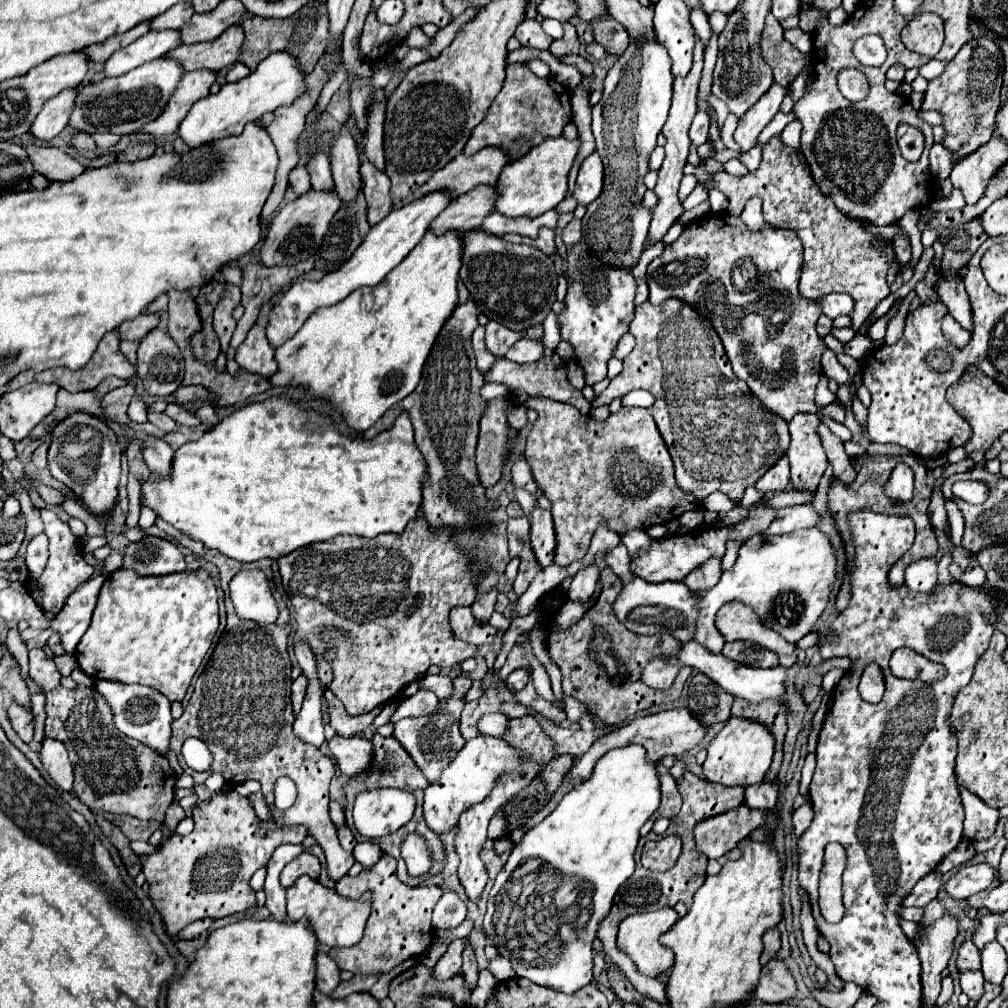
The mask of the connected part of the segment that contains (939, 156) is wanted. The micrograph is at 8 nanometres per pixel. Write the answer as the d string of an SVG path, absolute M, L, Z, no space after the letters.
M934 142L934 146L930 148L930 170L934 176L938 176L940 180L948 178L952 172L952 160L954 160L954 152L946 150L940 142Z

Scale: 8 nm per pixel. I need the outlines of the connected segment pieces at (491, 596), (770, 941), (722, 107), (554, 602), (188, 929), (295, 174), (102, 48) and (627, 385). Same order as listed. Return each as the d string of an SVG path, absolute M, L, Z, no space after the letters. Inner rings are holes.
M492 588L490 592L482 594L482 596L472 604L472 612L474 612L476 620L486 622L486 620L492 616L492 612L494 612L494 604L496 604L496 596L498 596L498 590Z
M778 928L768 930L768 932L764 934L762 942L764 942L764 952L762 952L762 956L760 956L760 964L764 966L768 960L772 960L772 958L776 956L776 952L778 952L778 948L780 948L780 932L778 932Z
M710 94L708 96L708 101L711 104L711 106L714 108L714 110L717 114L718 125L719 125L718 127L719 127L719 129L721 129L725 120L727 119L727 117L729 115L729 110L728 110L726 104L724 104L724 102L722 102L718 98L716 98L716 96L714 96L713 94Z
M604 568L602 570L602 594L600 594L598 602L594 604L594 608L590 608L586 612L586 616L582 620L578 620L576 626L572 626L568 630L556 630L554 628L554 614L562 606L564 598L556 596L556 592L550 592L548 596L544 596L544 602L542 602L544 616L548 618L544 622L544 626L550 628L548 654L558 664L558 668L562 670L562 690L564 690L564 694L574 696L576 700L584 702L586 708L608 726L618 726L626 718L630 718L636 712L646 710L650 706L676 702L680 698L686 678L692 672L692 668L682 668L680 676L676 676L676 682L668 690L652 690L652 688L644 686L644 682L640 680L640 672L644 670L644 664L648 660L654 660L656 656L676 660L676 650L678 650L680 642L674 636L668 636L668 634L640 636L640 634L634 634L628 628L624 628L624 624L620 624L616 620L614 612L612 612L612 604L614 604L616 596L620 594L620 588L622 588L620 578L610 568ZM598 642L608 644L606 650L614 658L614 668L612 670L608 670L606 666L602 666L602 664L598 664L596 660L590 658L590 656L600 654L602 648L598 646Z
M206 918L198 920L186 926L179 934L179 939L191 940L200 936L204 931L208 931L214 920Z
M304 162L298 164L296 168L292 168L292 172L288 176L288 184L296 192L296 196L302 196L302 194L312 190L312 186L310 186L310 174L308 174L308 168L306 168Z
M148 22L138 24L136 28L132 28L132 30L124 32L124 34L110 36L108 40L104 40L104 42L100 42L100 44L88 46L88 48L84 50L84 54L86 54L86 58L92 60L92 62L104 62L104 60L108 60L108 56L110 56L112 52L116 52L118 48L128 46L128 42L134 42L136 38L140 38L140 36L146 34L148 30L150 30L150 28L148 28Z
M668 298L658 306L644 302L636 308L636 316L630 322L630 334L636 338L636 346L624 358L624 370L592 400L592 408L608 406L614 398L622 398L634 388L648 390L656 398L656 402L650 406L650 414L656 420L674 460L676 482L680 488L694 494L698 500L704 500L712 492L724 492L732 502L738 502L744 490L786 454L790 444L788 422L762 406L746 382L734 376L716 330L686 302L678 298Z

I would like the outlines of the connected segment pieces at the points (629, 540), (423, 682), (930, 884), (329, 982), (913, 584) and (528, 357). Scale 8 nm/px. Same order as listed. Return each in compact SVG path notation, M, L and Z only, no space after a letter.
M628 530L628 532L622 532L620 534L620 540L628 548L630 556L636 556L638 548L648 548L648 544L650 544L650 536L644 530Z
M427 674L418 683L420 688L432 690L439 699L447 698L453 692L453 682L447 676Z
M930 872L928 876L920 878L910 894L904 898L904 906L926 906L930 900L936 898L938 890L942 888L942 874Z
M322 946L316 948L316 988L322 994L330 994L340 984L340 968L336 962L324 952Z
M934 556L930 558L920 558L916 562L912 562L906 570L904 570L904 582L908 588L916 590L916 592L926 592L932 586L936 586L938 582L938 562Z
M518 340L502 358L516 362L516 364L526 364L526 362L536 362L544 354L544 344L538 340Z

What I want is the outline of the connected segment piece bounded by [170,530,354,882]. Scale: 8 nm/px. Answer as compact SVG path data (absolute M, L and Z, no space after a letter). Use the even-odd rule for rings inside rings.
M174 530L172 536L188 550L194 548L196 556L202 556L204 560L218 566L222 590L226 594L228 624L212 652L212 658L208 660L204 672L196 680L194 694L190 696L190 702L184 708L184 714L172 722L170 750L176 752L184 774L192 776L194 784L204 784L204 780L212 772L220 772L226 778L226 782L232 782L232 784L240 784L244 780L258 780L262 784L264 800L272 812L272 820L278 826L304 824L326 852L328 876L334 882L338 882L352 868L354 856L352 852L346 852L340 846L338 836L336 836L336 826L332 824L330 814L328 814L328 788L336 772L334 762L330 756L322 754L316 746L304 742L292 732L292 724L296 716L290 704L292 662L288 656L288 634L290 634L288 608L282 610L280 620L274 626L260 626L256 622L240 620L228 596L228 582L232 580L232 576L236 576L244 568L262 568L262 566L270 568L272 560L264 558L264 560L244 564L238 560L230 560L226 556L220 556L220 552L212 552L204 548L204 544L200 542L188 540L182 532ZM188 736L200 738L214 756L210 770L204 774L196 774L192 768L188 768L180 754L180 748ZM278 776L292 778L298 788L298 798L294 806L288 810L276 810L274 806L274 782Z

